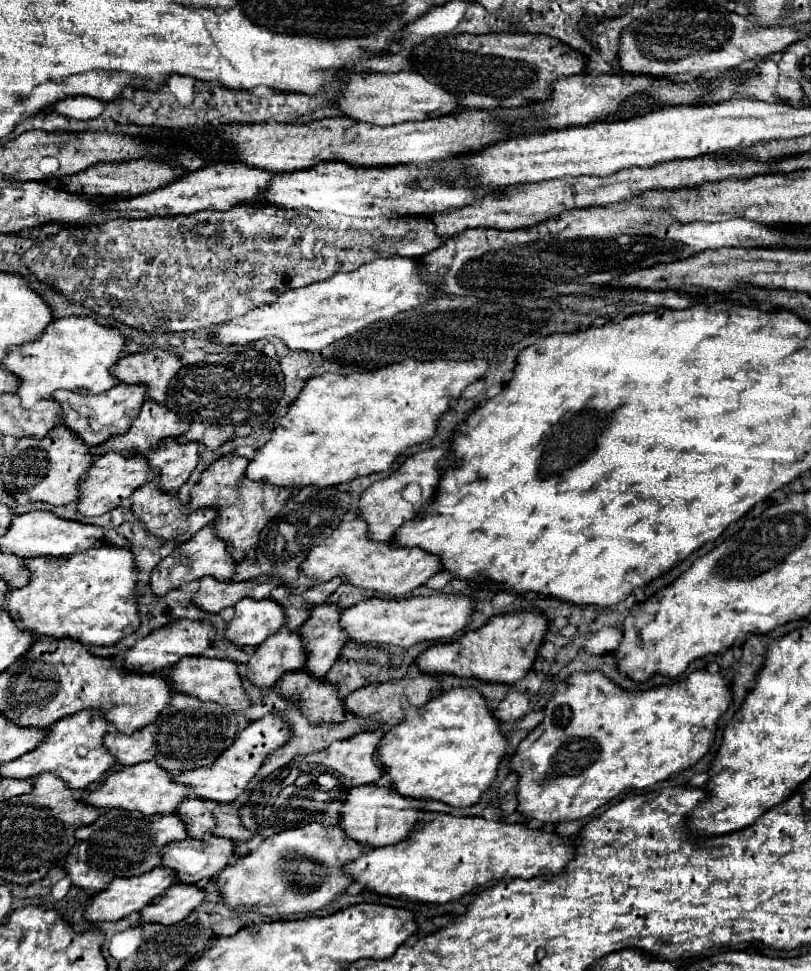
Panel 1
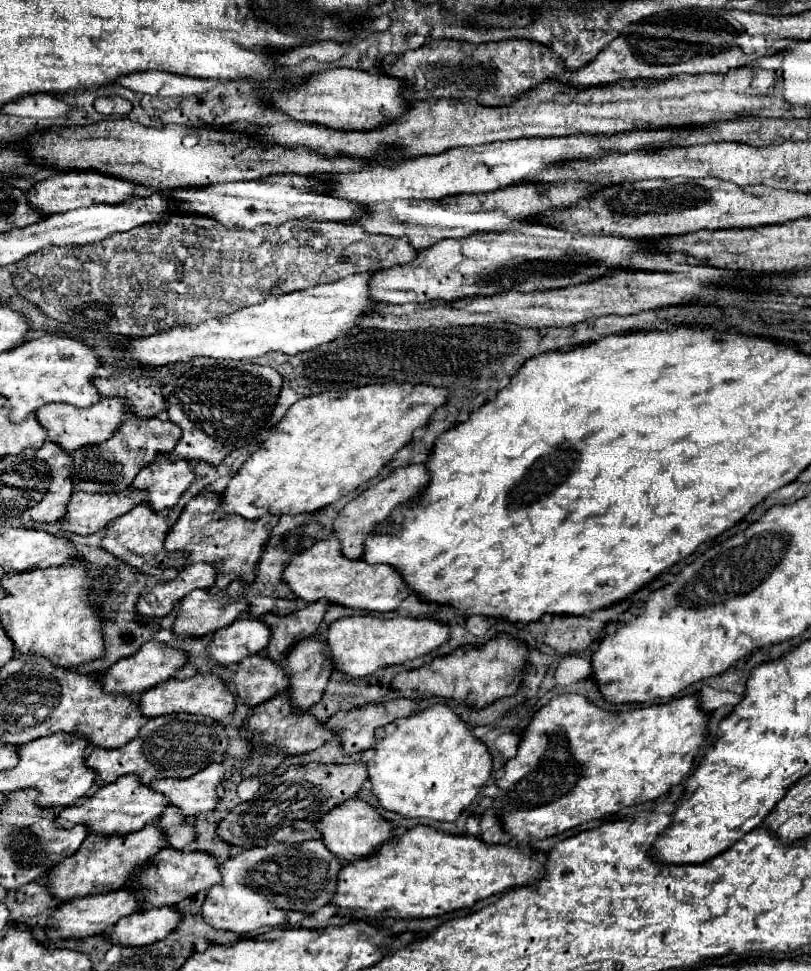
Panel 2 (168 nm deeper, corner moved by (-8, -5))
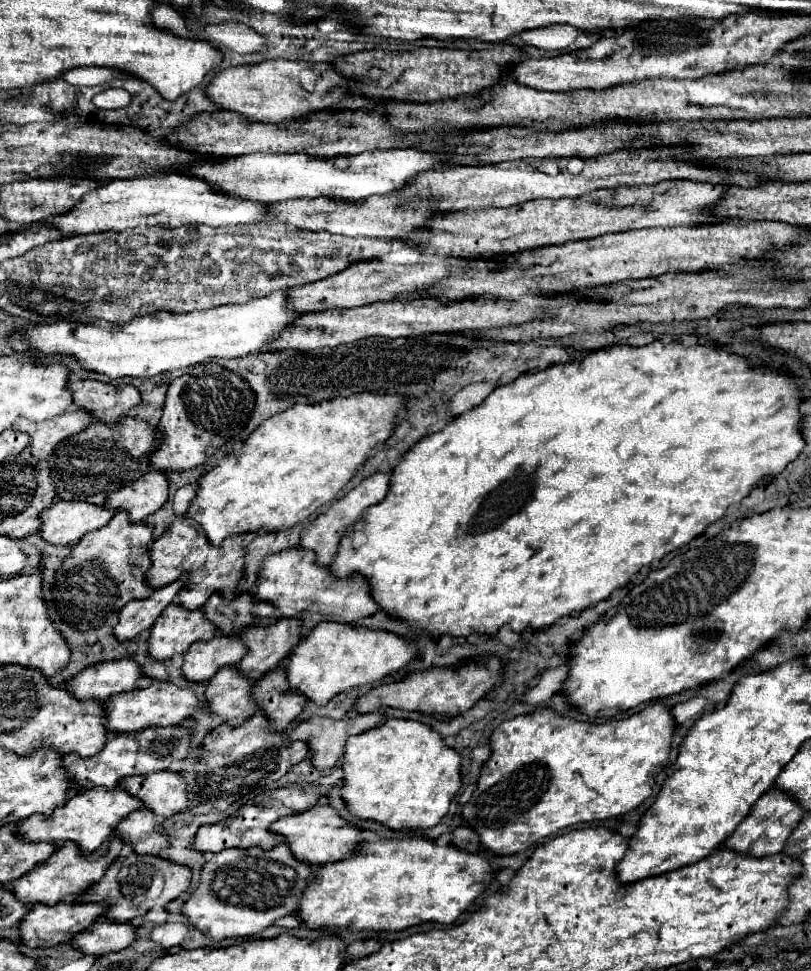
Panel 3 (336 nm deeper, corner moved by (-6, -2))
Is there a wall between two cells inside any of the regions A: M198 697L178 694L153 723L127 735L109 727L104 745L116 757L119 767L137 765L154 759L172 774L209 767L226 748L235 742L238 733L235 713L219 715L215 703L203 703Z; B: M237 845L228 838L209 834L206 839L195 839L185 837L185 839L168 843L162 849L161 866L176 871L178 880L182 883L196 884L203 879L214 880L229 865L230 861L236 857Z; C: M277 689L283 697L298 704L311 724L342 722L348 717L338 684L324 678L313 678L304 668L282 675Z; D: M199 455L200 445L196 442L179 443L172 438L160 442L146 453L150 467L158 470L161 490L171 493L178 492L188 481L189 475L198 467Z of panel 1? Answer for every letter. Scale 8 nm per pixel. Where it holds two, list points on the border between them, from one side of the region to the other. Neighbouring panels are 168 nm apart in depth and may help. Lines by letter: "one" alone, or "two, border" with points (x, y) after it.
A: one
B: one
C: one
D: one

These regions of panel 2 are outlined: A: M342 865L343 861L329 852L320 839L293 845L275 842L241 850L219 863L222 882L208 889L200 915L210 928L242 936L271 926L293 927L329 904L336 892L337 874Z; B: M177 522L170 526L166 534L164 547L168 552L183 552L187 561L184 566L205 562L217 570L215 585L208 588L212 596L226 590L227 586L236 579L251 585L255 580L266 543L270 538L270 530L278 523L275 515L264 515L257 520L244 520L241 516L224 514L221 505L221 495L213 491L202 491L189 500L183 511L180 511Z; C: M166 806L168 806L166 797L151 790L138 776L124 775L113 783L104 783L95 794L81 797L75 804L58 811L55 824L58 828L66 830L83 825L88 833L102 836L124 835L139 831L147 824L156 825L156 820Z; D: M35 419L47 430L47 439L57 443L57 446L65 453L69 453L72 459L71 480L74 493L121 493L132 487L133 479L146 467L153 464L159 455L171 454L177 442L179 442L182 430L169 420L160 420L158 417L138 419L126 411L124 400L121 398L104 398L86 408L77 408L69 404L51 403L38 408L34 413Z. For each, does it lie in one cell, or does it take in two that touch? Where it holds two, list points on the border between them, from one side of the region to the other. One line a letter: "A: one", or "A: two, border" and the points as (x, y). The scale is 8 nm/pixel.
A: one
B: one
C: one
D: two, border (128, 413), (107, 439), (99, 443), (84, 445), (69, 453)

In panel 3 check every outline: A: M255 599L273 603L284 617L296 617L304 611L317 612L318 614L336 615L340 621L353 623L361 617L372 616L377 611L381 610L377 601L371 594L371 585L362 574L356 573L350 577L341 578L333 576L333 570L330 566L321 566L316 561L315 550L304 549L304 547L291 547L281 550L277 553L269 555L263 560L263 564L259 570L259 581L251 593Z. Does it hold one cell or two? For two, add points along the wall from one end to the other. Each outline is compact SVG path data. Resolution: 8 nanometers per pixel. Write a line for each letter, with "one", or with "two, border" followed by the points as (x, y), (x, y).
A: one

